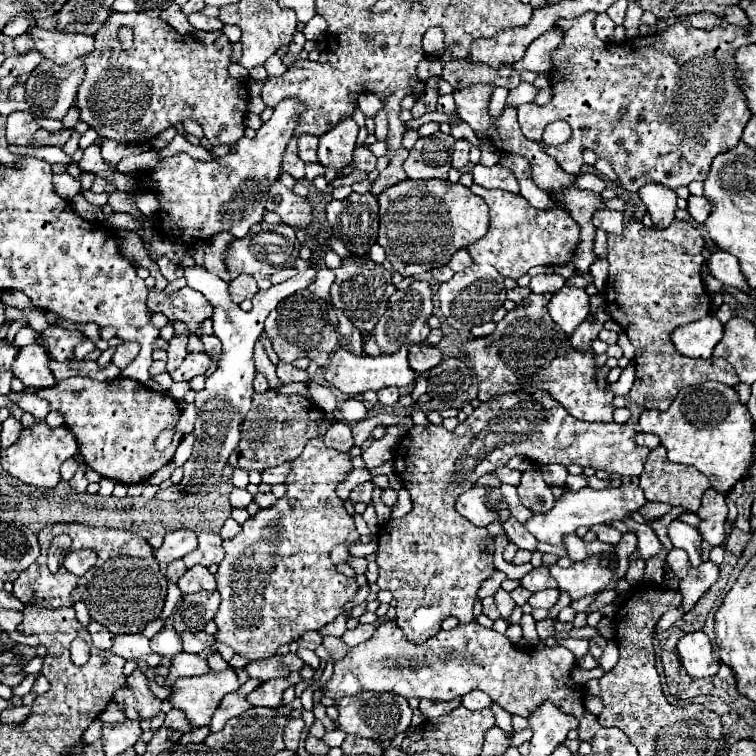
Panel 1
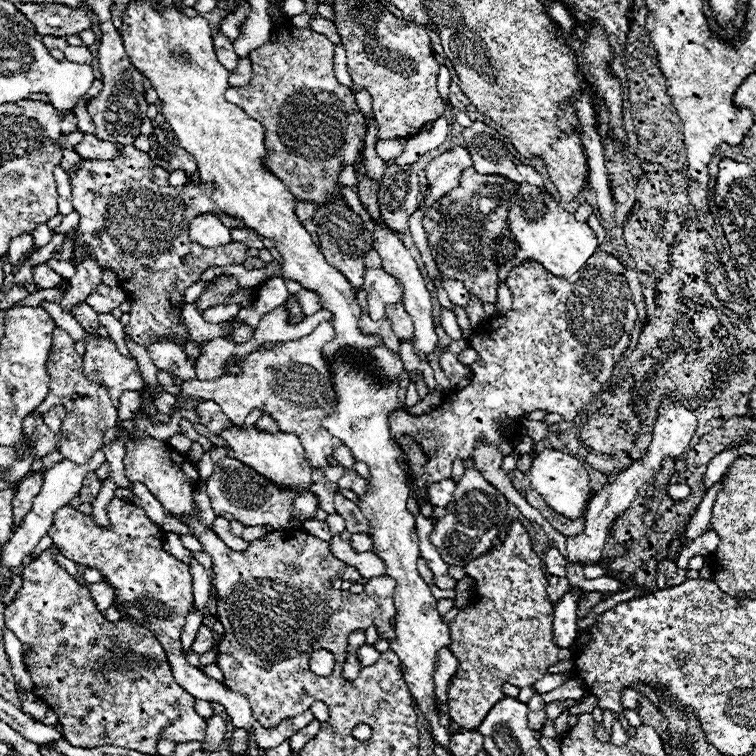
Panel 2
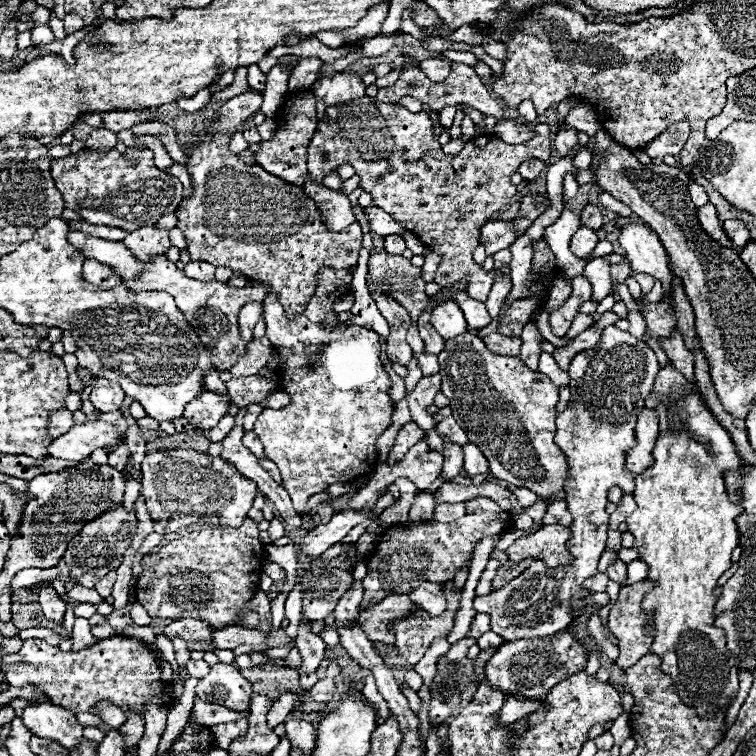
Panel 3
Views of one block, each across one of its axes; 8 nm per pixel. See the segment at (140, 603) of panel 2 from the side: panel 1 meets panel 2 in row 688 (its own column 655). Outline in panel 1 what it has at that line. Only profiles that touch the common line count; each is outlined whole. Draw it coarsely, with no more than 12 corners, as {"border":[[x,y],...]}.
{"border":[[652,182],[638,194],[654,228],[674,220],[676,192]]}

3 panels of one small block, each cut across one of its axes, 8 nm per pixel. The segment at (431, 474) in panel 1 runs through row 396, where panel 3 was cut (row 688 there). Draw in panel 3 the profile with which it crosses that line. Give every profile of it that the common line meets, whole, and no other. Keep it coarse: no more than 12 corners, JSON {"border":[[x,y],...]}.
{"border":[[572,630],[502,644],[486,682],[544,700],[588,662]]}

